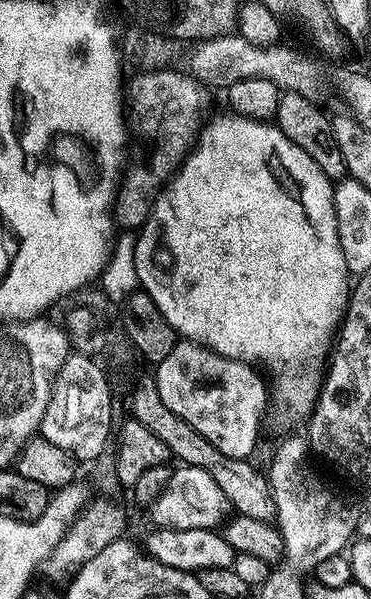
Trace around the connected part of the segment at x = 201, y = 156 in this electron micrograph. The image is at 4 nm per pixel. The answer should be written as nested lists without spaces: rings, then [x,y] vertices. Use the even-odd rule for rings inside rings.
[[[236,113],[228,114],[215,116],[209,124],[206,122],[200,128],[195,146],[185,156],[172,178],[157,192],[148,219],[135,235],[135,273],[140,290],[148,293],[151,301],[155,301],[159,313],[167,317],[182,340],[200,343],[202,347],[223,357],[250,365],[269,363],[272,359],[277,363],[289,363],[292,359],[303,358],[308,351],[315,350],[329,334],[334,334],[347,303],[350,273],[338,243],[333,205],[334,184],[323,173],[323,169],[311,161],[308,153],[291,142],[272,122],[249,119],[246,115]]]

